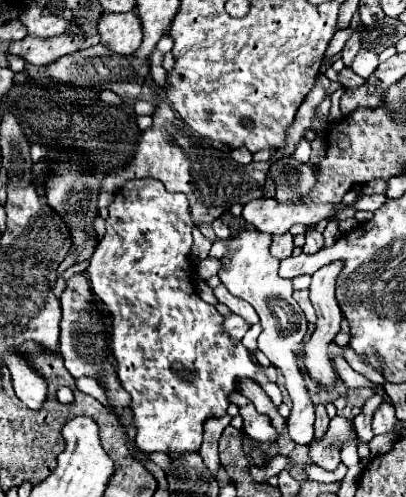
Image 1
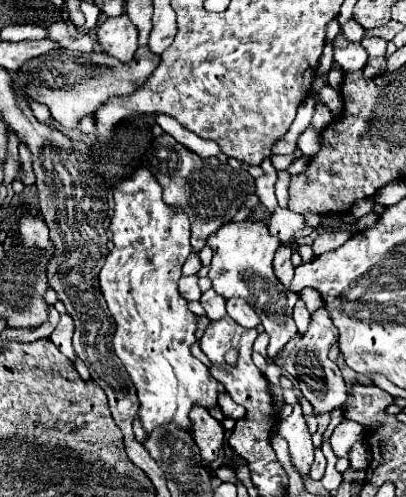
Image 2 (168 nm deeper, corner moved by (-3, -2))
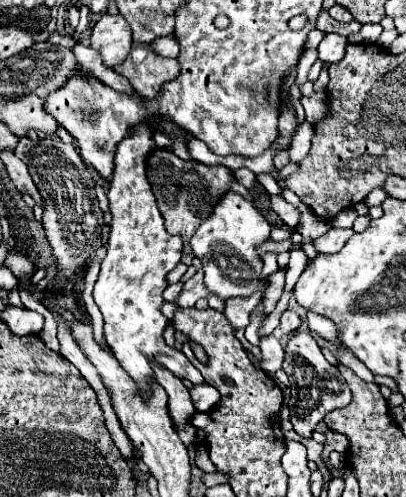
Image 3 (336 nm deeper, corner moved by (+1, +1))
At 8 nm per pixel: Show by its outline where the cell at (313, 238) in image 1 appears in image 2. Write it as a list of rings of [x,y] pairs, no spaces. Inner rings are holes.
[[[323,231],[323,233],[319,233],[319,237],[313,243],[313,251],[315,251],[315,255],[333,251],[333,249],[341,247],[347,239],[351,239],[351,235],[353,235],[351,231]]]

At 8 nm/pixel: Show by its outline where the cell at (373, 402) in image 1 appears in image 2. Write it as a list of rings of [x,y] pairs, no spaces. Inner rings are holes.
[[[357,441],[351,449],[349,449],[349,463],[353,471],[363,471],[369,465],[369,447],[365,447],[365,441]]]

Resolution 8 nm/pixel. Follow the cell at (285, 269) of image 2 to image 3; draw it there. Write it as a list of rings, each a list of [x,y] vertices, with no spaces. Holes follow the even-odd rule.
[[[277,268],[269,276],[269,286],[267,286],[267,292],[265,292],[265,298],[263,298],[263,304],[265,304],[265,312],[267,314],[273,312],[273,308],[279,302],[283,290],[285,290],[285,268]]]

